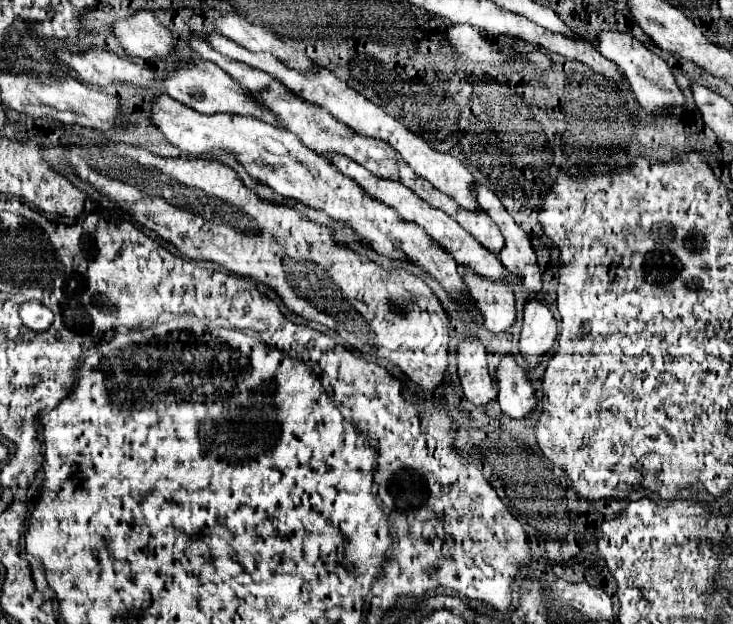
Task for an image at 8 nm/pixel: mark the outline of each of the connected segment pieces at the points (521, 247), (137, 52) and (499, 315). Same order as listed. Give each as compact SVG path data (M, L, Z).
M477 183L473 189L479 206L497 223L503 237L503 251L499 253L499 261L507 271L511 271L519 281L531 289L539 291L541 289L541 271L535 259L535 249L531 245L531 237L517 227L512 216L507 212L499 197Z
M139 11L131 17L117 19L113 23L113 31L129 57L165 59L175 53L177 39L171 29L157 23L149 11Z
M471 267L463 269L463 281L467 285L467 295L475 309L483 313L485 327L489 331L505 331L515 321L515 299L513 285L509 281L491 281L483 275L471 271Z

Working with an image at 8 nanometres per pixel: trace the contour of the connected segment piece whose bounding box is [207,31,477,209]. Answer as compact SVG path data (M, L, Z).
M217 31L209 35L207 43L211 43L211 47L215 47L215 51L221 51L221 55L227 55L231 59L237 59L237 61L243 61L247 65L253 65L253 67L257 67L257 69L261 69L265 73L271 73L273 77L277 77L279 81L283 81L291 91L295 91L297 95L301 95L303 99L307 99L307 101L311 101L315 105L327 107L327 111L331 111L331 115L335 115L339 121L347 123L349 127L353 127L361 135L387 141L391 147L395 147L403 155L403 159L409 163L409 167L419 177L427 179L433 187L437 187L445 195L453 197L459 205L463 205L467 209L477 209L477 203L475 203L475 199L473 199L473 195L471 195L471 191L467 187L467 183L473 183L473 177L471 177L471 173L467 171L467 167L459 159L455 159L449 153L443 153L443 151L437 151L437 149L429 147L429 143L419 133L407 129L401 121L397 121L391 115L387 115L379 105L371 103L367 97L363 97L355 89L351 89L345 81L337 79L331 71L323 69L323 71L319 71L319 75L307 75L307 77L305 75L299 75L299 71L291 71L289 67L283 67L283 63L279 63L273 55L267 55L267 53L251 53L245 47L239 47L235 41L227 39L225 35L219 35Z

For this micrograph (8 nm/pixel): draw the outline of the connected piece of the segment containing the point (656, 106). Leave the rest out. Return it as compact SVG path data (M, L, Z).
M605 29L597 35L597 47L601 51L603 57L607 57L609 61L613 61L629 79L631 89L637 97L637 101L641 103L641 107L645 111L651 113L659 113L661 109L671 109L673 105L683 105L685 99L677 87L677 81L673 77L673 73L669 71L667 63L659 57L655 57L639 39L635 39L631 33L625 31L617 31L617 29Z

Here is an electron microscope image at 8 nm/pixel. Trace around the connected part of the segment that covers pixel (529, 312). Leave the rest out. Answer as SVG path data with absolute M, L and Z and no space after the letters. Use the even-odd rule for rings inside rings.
M529 299L523 309L523 331L519 339L519 351L527 357L529 365L535 367L539 357L547 353L557 337L557 319L537 299Z

